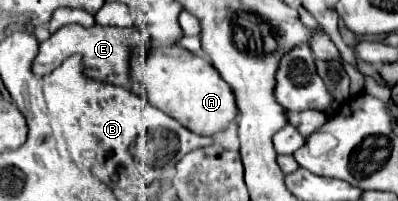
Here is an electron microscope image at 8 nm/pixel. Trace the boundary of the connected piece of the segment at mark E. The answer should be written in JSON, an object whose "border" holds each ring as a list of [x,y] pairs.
{"border":[[[68,24],[40,44],[38,54],[32,62],[32,72],[38,78],[44,78],[44,74],[58,68],[66,58],[70,58],[74,54],[80,54],[84,74],[88,78],[108,82],[108,84],[128,86],[130,84],[128,56],[132,52],[132,48],[142,48],[146,44],[148,44],[148,36],[144,32],[140,32],[138,28],[124,28],[122,30],[122,28],[104,28],[104,26],[98,26],[98,24],[92,26],[92,28],[82,28],[80,24]]]}

